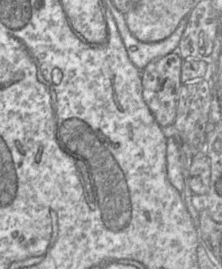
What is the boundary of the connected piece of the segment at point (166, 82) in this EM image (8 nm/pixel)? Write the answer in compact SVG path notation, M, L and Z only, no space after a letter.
M172 52L140 70L143 100L162 128L175 120L182 63L183 59Z

